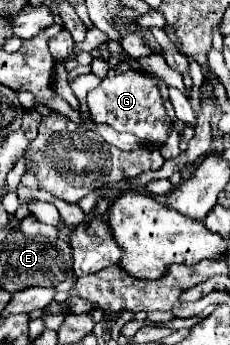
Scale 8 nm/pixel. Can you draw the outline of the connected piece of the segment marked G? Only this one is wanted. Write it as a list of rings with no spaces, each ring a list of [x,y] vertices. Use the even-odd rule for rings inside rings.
[[[119,62],[109,70],[105,80],[87,94],[87,106],[95,122],[111,124],[117,132],[131,132],[143,142],[165,142],[169,130],[169,116],[163,106],[163,96],[155,80],[137,72],[127,62]]]

